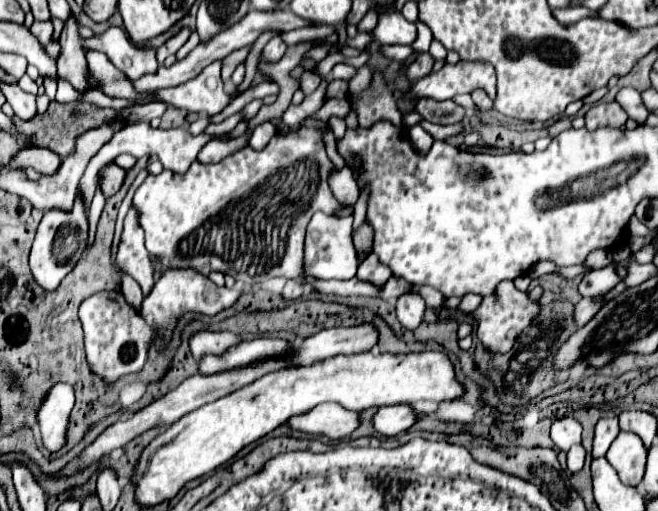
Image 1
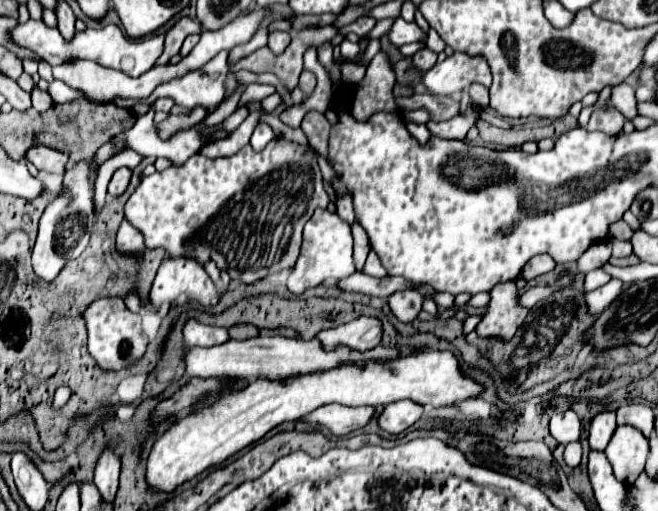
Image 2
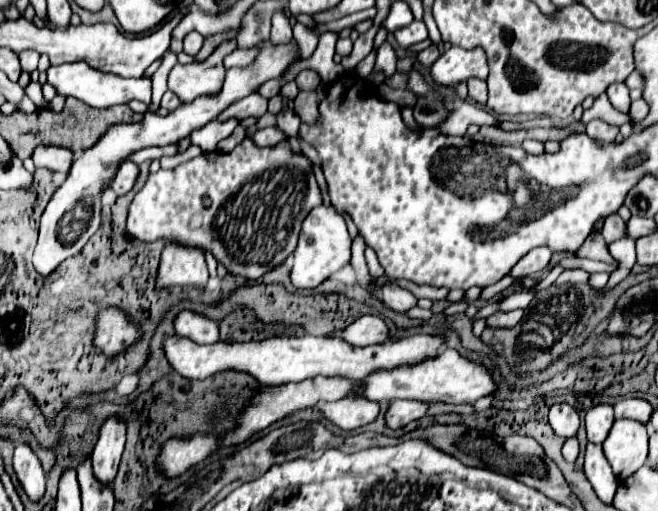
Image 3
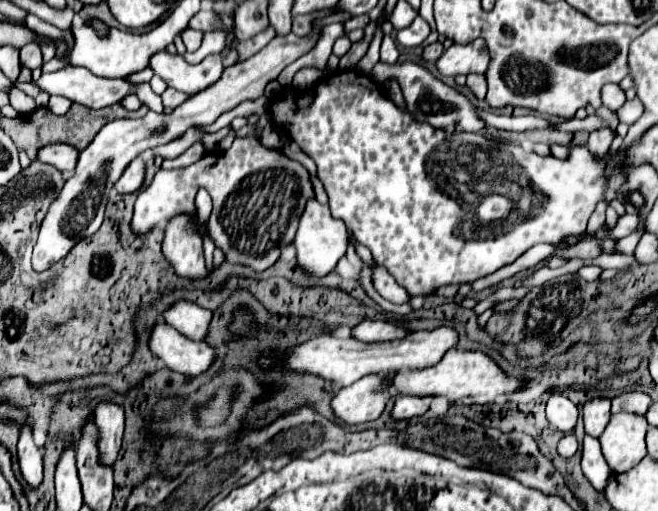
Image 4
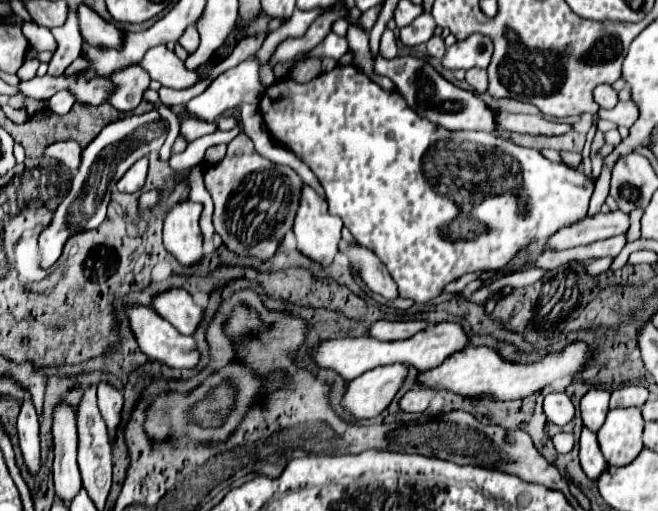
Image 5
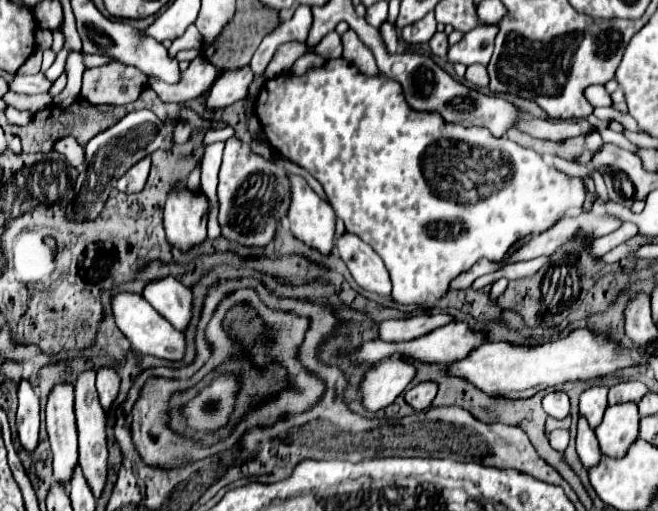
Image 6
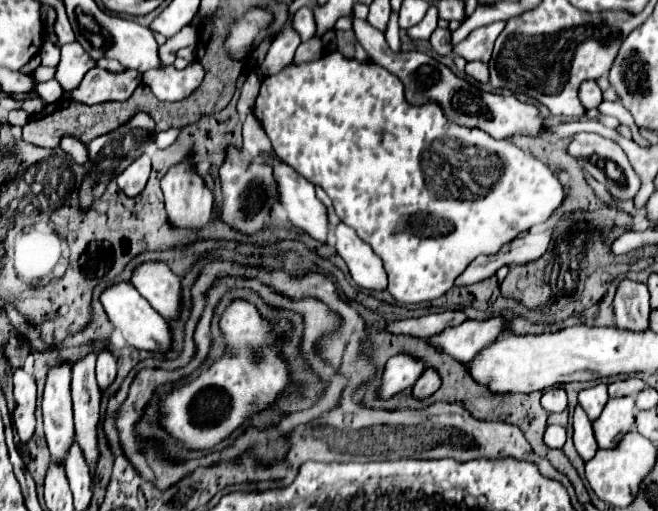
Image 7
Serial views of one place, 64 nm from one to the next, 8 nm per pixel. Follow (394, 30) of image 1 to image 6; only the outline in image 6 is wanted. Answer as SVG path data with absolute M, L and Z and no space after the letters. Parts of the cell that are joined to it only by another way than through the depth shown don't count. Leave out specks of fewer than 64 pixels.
M434 11L428 12L420 22L406 26L402 30L402 38L410 44L420 44L420 42L428 42L432 38L432 34L437 31L437 21Z

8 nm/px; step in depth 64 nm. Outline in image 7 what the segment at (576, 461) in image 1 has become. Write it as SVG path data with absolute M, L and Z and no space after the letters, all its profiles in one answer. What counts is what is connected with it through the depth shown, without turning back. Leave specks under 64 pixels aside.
M554 424L546 426L546 430L544 430L544 444L548 448L562 448L564 442L566 442L566 430L562 426L554 426Z

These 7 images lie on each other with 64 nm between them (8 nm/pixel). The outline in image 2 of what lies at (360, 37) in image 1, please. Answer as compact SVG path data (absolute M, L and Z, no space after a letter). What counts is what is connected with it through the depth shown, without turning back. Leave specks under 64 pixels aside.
M384 18L384 20L378 20L378 22L376 22L376 26L372 28L372 32L368 33L367 39L370 41L374 38L384 36L384 34L386 34L386 30L388 30L388 28L392 28L394 20L396 20L396 18Z

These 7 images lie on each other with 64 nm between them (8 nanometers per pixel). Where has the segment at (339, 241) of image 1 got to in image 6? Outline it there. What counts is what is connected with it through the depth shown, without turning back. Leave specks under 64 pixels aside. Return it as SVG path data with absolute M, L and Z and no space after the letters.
M288 174L292 180L292 206L288 208L290 228L304 244L330 254L334 240L334 210L324 202L308 182L298 174Z

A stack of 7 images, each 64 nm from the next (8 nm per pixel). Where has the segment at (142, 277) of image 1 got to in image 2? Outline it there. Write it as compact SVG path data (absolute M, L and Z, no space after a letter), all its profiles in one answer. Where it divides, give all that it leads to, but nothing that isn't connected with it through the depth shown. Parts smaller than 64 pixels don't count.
M126 220L122 222L120 230L118 230L118 238L116 238L116 248L122 252L122 254L138 254L144 250L144 240L142 240L142 234L132 228Z

